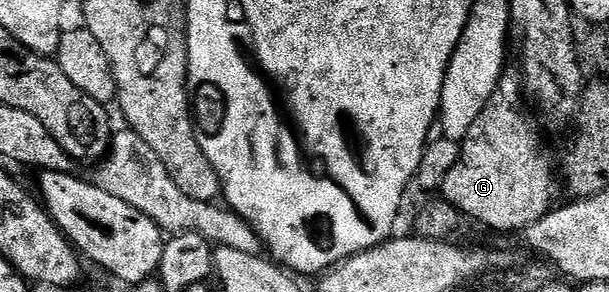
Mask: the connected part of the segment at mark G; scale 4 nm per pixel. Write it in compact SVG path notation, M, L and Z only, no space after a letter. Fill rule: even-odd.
M506 69L501 76L501 83L497 92L487 100L487 108L475 120L471 132L467 132L461 146L461 161L455 164L445 177L440 193L444 201L450 202L457 210L461 211L466 219L474 218L493 230L517 230L524 232L531 224L543 220L554 209L553 197L559 190L559 178L555 173L555 158L549 155L541 134L533 130L529 123L529 114L525 111L526 99L523 97L523 78L516 69Z

